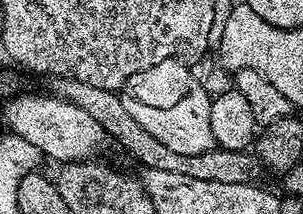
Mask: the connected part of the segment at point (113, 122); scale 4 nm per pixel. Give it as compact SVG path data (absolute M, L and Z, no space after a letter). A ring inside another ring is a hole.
M54 78L52 83L54 87L52 90L60 98L66 99L68 103L79 105L79 109L91 113L91 117L95 117L95 121L99 121L99 125L103 125L106 136L112 142L114 139L127 154L138 159L142 168L163 169L170 173L183 173L183 177L199 177L199 181L223 181L224 183L253 183L256 175L262 174L263 168L257 162L256 154L250 153L248 150L214 149L188 155L187 153L175 153L175 149L167 149L167 145L163 145L163 141L155 141L155 137L151 137L151 133L147 133L147 129L143 129L143 125L139 125L135 121L135 117L131 117L131 113L127 113L127 109L123 109L123 101L118 92L95 89L95 85L87 85L78 79Z

